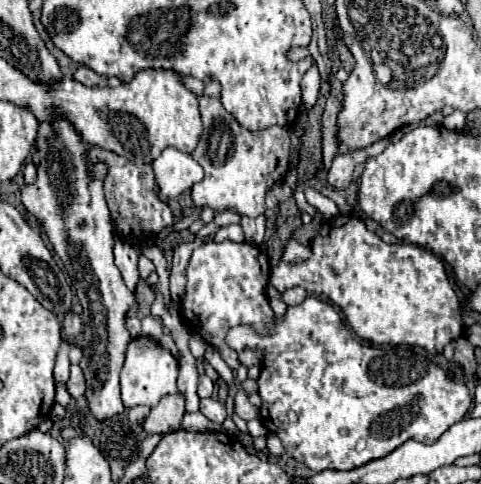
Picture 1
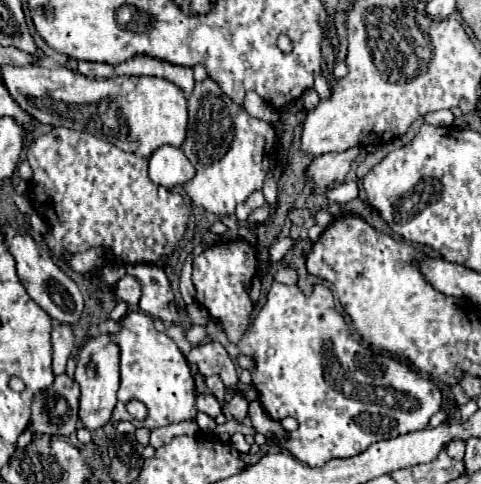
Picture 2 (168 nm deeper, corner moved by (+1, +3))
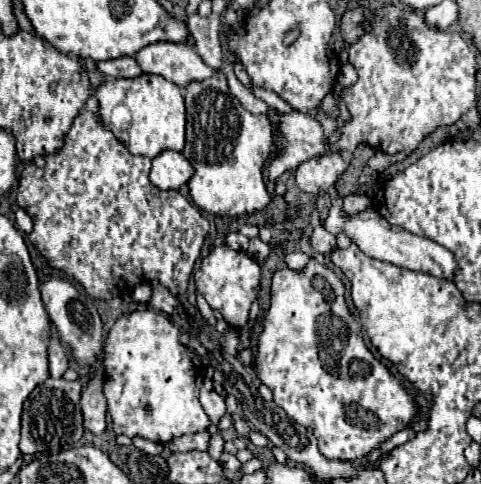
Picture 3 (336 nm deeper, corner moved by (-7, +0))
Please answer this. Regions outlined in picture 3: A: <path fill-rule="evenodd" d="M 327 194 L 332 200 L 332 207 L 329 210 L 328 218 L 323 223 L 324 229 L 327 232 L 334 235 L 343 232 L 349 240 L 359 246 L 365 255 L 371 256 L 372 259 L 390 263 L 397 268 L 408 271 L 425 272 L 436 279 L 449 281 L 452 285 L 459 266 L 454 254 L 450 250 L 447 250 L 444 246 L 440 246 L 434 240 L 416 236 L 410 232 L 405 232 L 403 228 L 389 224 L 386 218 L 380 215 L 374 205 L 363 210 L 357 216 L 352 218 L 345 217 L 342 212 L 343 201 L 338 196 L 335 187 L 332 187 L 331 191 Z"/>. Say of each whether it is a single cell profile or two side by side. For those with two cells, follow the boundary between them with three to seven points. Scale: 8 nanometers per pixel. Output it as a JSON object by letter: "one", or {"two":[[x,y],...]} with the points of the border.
{"A":"one"}

